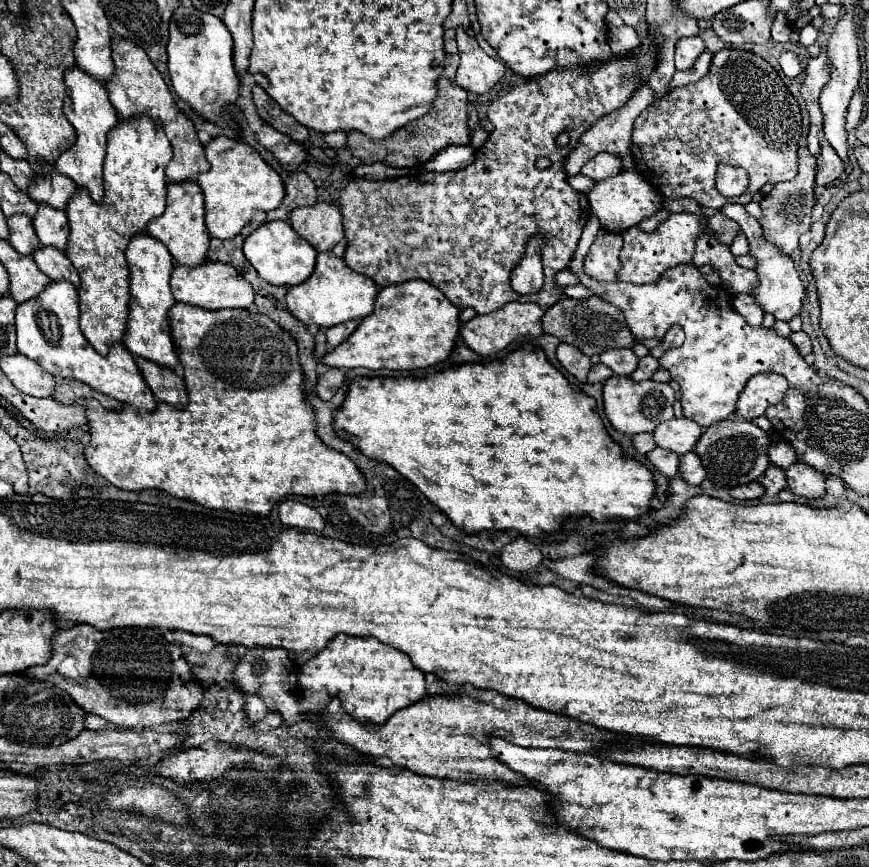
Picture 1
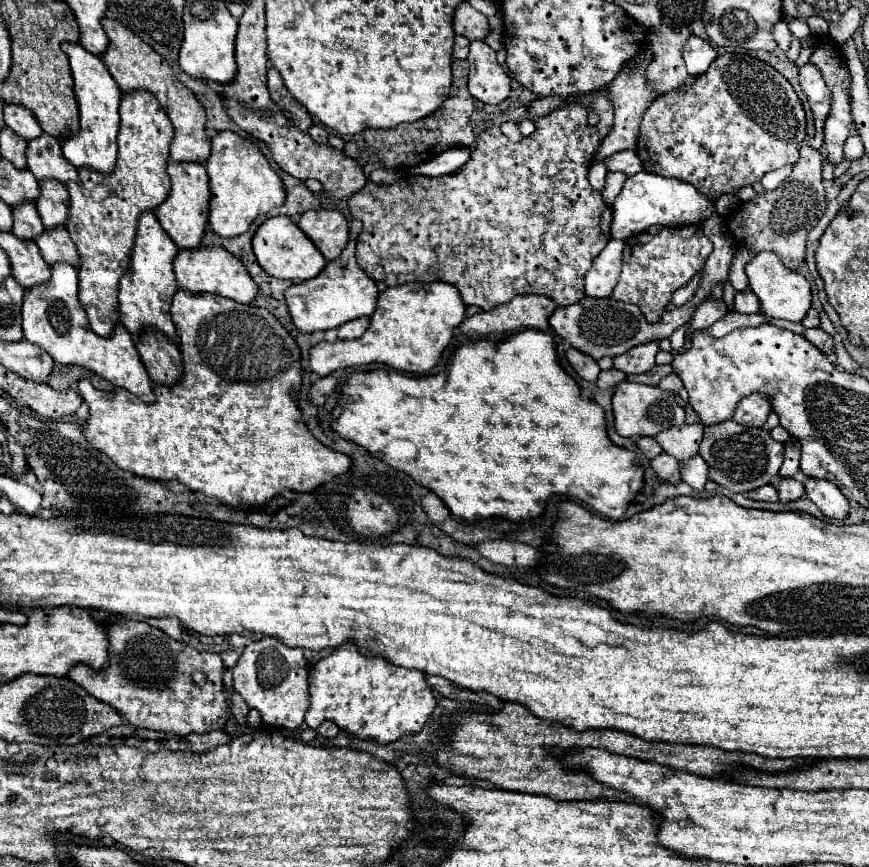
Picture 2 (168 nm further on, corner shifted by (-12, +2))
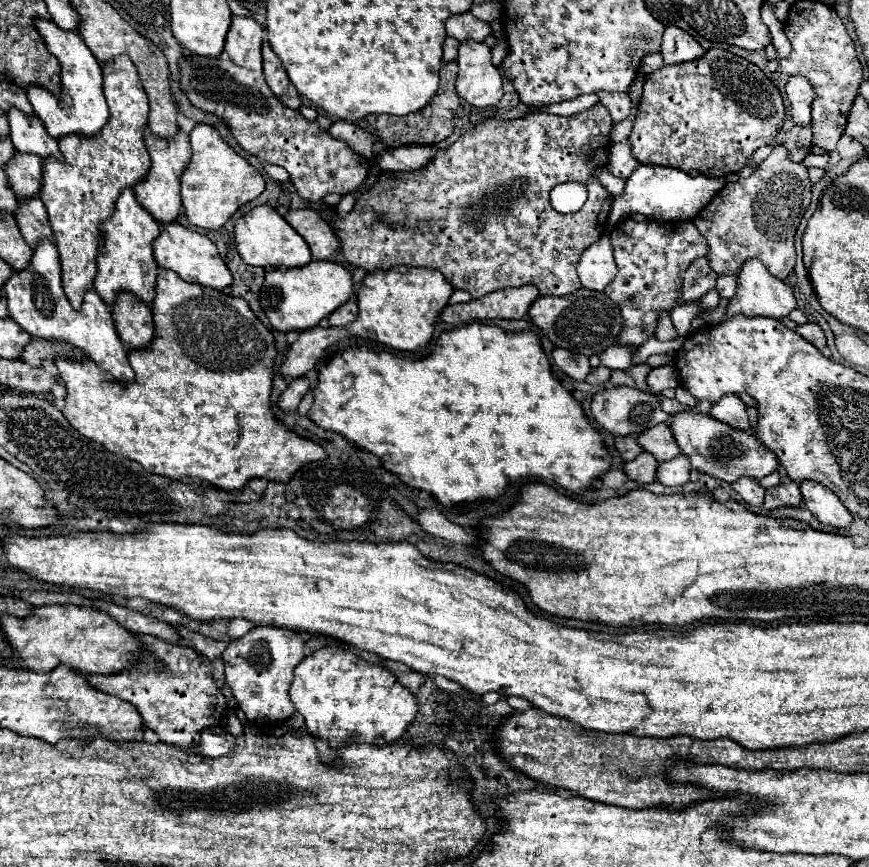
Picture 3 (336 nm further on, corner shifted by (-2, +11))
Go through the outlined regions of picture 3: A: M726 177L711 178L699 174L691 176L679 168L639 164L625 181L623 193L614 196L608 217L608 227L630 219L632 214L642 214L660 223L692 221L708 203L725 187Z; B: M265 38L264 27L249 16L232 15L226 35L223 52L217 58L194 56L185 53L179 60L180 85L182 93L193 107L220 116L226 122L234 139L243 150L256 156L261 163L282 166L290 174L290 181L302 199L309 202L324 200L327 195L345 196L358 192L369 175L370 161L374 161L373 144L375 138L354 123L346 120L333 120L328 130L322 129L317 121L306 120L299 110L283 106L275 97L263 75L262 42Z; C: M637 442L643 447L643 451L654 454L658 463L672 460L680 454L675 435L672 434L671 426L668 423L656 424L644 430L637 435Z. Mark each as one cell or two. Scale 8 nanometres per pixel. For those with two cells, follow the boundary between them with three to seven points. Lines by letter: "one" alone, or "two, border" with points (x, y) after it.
A: one
B: two, border (328, 130), (334, 137), (346, 143), (355, 152), (369, 161)
C: one

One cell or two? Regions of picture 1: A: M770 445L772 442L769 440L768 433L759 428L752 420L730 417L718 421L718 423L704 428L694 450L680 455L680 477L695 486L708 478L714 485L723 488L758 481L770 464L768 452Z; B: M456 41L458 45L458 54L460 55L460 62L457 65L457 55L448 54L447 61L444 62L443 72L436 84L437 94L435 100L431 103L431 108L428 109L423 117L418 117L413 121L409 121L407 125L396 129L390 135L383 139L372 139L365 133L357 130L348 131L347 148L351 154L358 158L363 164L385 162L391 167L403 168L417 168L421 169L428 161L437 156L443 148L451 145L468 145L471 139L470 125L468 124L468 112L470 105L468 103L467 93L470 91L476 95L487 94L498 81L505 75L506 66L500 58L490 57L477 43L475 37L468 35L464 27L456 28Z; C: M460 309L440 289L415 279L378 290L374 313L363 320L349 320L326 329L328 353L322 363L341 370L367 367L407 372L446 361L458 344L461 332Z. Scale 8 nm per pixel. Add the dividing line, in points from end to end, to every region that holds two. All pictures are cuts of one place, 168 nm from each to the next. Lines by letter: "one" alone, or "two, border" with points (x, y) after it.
A: two, border (694, 449), (700, 457), (706, 477)
B: two, border (458, 65), (454, 80), (468, 91)
C: two, border (360, 320), (353, 332), (335, 347), (329, 349)

